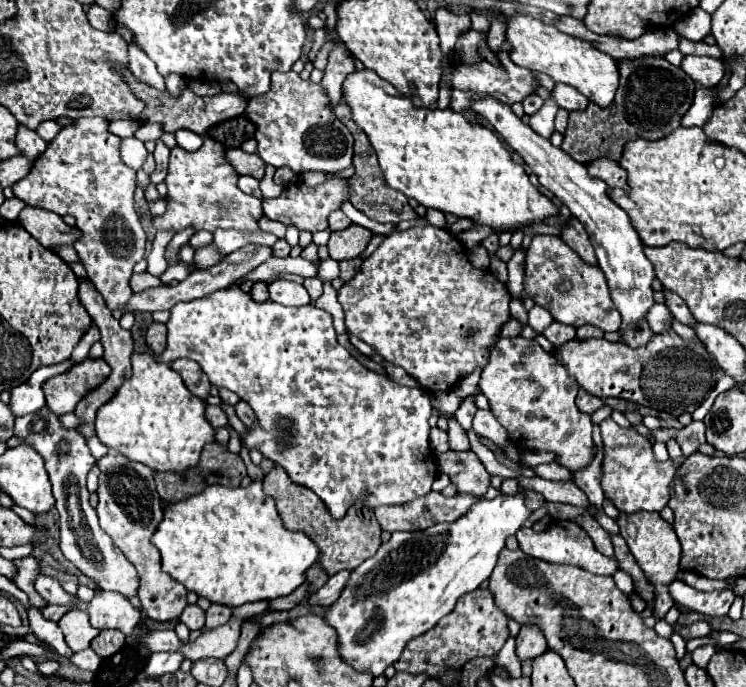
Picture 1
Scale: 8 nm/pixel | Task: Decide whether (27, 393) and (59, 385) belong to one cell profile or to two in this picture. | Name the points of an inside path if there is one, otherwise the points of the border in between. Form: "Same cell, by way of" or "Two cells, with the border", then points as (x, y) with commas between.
Two cells, with the border (45, 405), (43, 385), (46, 383), (46, 380), (58, 374), (68, 372), (70, 368), (75, 366), (75, 363)

